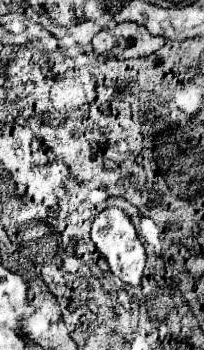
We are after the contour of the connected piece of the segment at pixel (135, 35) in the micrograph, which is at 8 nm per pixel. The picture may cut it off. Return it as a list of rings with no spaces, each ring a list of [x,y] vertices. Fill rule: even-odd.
[[[119,23],[111,30],[101,30],[91,43],[94,53],[106,57],[147,57],[163,45],[163,37],[153,37],[137,23]]]

